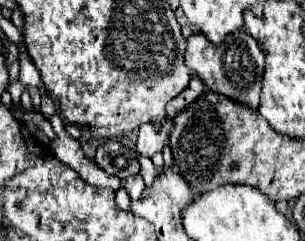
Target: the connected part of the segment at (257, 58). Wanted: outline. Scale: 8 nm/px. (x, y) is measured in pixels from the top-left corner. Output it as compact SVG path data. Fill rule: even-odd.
M193 34L187 38L187 52L185 52L187 68L203 80L203 84L227 98L233 98L245 108L257 110L259 108L259 94L261 94L261 80L263 80L263 52L251 34L233 34L231 38L223 40L221 46L211 46L211 42L203 34Z

